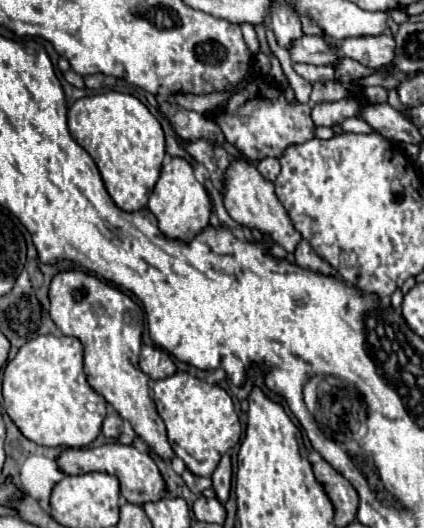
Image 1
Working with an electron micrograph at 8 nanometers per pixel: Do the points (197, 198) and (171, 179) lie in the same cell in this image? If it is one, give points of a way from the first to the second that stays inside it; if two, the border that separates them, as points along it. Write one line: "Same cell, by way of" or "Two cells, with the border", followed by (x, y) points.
Same cell, by way of (196, 193)

